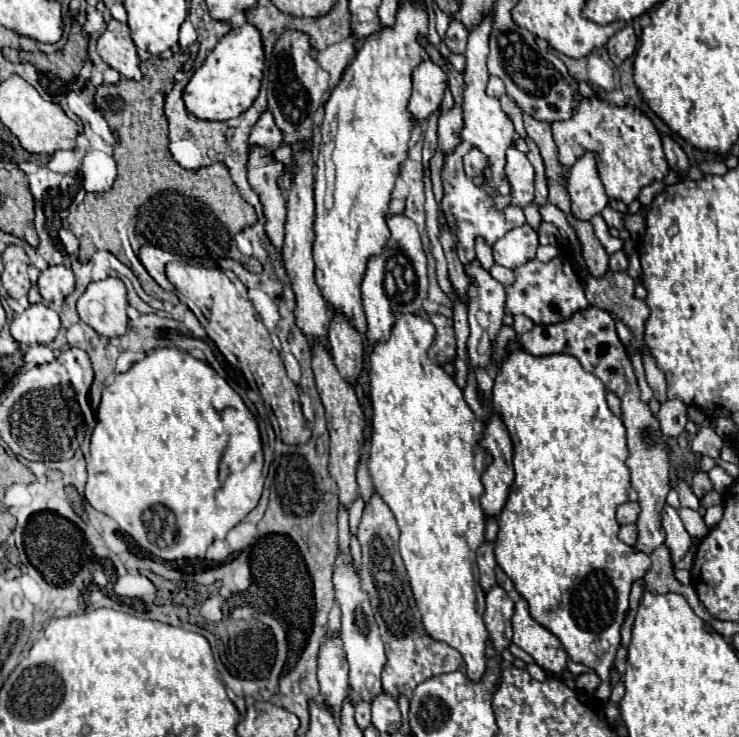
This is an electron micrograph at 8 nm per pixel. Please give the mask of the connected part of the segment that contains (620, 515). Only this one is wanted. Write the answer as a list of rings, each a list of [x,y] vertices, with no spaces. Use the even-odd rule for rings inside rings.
[[[628,501],[628,503],[620,505],[620,507],[618,507],[618,511],[616,511],[616,519],[618,519],[618,523],[620,523],[620,525],[636,523],[638,515],[640,515],[640,505],[638,505],[638,503],[632,503],[632,501]]]

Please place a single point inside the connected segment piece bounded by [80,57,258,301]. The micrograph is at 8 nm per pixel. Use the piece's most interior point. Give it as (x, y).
(186, 212)

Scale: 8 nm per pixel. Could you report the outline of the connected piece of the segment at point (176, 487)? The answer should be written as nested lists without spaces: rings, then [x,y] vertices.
[[[154,349],[142,361],[134,363],[126,373],[116,373],[108,379],[102,391],[100,407],[96,411],[97,424],[91,436],[90,457],[86,459],[88,478],[84,497],[100,513],[112,517],[119,530],[128,533],[140,547],[160,557],[162,561],[176,559],[202,559],[206,549],[216,539],[226,539],[226,533],[238,525],[260,501],[264,476],[262,474],[264,456],[260,431],[254,415],[244,405],[240,395],[206,363],[194,359],[190,353],[180,349]]]

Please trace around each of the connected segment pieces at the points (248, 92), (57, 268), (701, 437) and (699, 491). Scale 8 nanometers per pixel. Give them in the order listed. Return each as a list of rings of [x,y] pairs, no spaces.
[[[244,23],[238,29],[230,29],[212,49],[212,53],[206,57],[204,65],[196,69],[190,83],[184,89],[184,103],[190,113],[194,113],[198,119],[208,121],[224,121],[238,117],[242,111],[246,111],[262,83],[262,71],[264,71],[264,49],[262,49],[262,37],[260,31]]]
[[[52,265],[40,273],[38,287],[40,287],[40,295],[46,301],[50,301],[50,303],[62,301],[64,297],[68,297],[74,291],[74,273],[72,273],[72,269],[64,267],[64,265]]]
[[[700,427],[696,439],[692,441],[692,449],[700,455],[710,455],[714,459],[720,457],[720,447],[722,447],[722,439],[716,435],[716,431],[712,427]]]
[[[698,471],[698,473],[694,475],[694,479],[692,479],[692,489],[694,489],[694,493],[696,493],[698,497],[702,497],[704,493],[708,493],[708,491],[712,489],[712,483],[710,483],[708,473]]]

